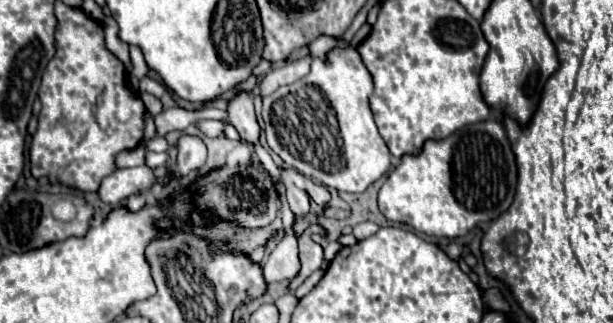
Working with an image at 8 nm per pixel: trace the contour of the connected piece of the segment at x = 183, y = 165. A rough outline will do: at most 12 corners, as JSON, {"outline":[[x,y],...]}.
{"outline":[[196,135],[178,141],[178,173],[206,161],[206,145]]}

